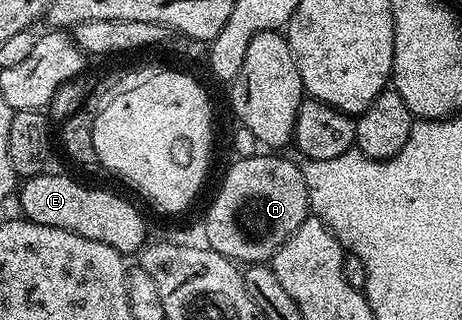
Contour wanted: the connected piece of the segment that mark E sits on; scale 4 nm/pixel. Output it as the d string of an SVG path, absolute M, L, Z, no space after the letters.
M48 175L29 176L19 185L23 219L33 220L42 226L58 226L58 230L70 230L70 234L114 246L114 250L122 254L136 254L144 247L144 216L126 197L108 188L87 188L68 176Z

